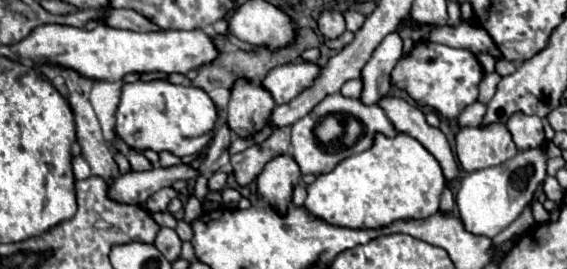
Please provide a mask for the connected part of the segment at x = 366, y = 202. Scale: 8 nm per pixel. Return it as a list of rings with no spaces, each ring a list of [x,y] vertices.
[[[400,133],[398,137],[376,135],[372,149],[352,155],[340,161],[332,173],[318,175],[316,181],[308,187],[308,197],[304,201],[304,209],[330,225],[348,227],[348,229],[382,229],[394,221],[412,221],[426,219],[438,211],[440,195],[444,191],[444,173],[440,163],[412,137]]]

